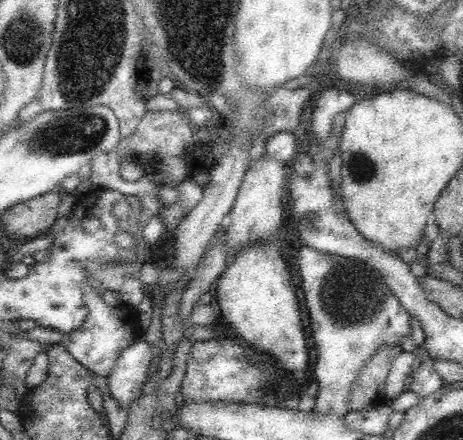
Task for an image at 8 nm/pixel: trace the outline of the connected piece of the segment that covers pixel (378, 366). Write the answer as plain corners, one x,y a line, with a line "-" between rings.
399,343
383,344
360,367
355,383
350,385
347,405
351,411
368,411
379,403
392,361
402,352

